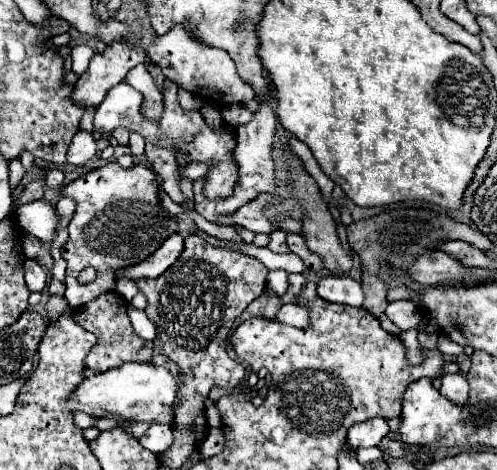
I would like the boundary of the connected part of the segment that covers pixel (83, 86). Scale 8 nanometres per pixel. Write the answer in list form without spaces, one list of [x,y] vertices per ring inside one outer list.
[[[124,43],[106,47],[104,55],[94,55],[90,59],[88,69],[74,85],[70,99],[82,109],[98,107],[106,93],[124,81],[128,69],[138,63],[146,63],[146,59],[148,57],[140,47],[124,47]]]

